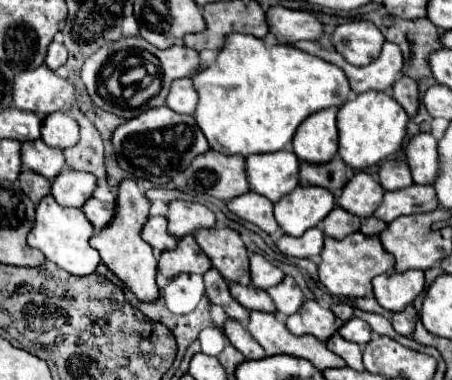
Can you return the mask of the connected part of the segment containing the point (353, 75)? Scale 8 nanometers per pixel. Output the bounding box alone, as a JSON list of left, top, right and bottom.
[303,42,403,94]

